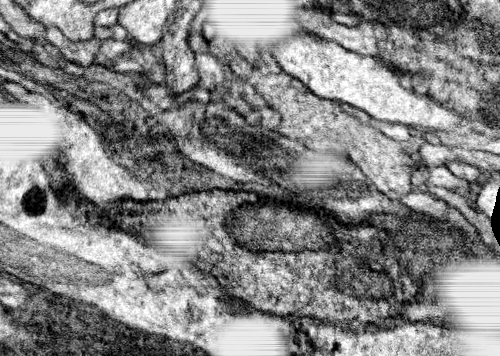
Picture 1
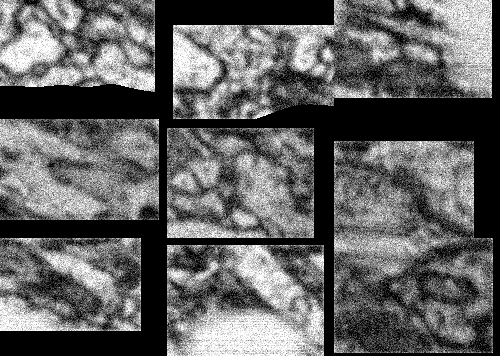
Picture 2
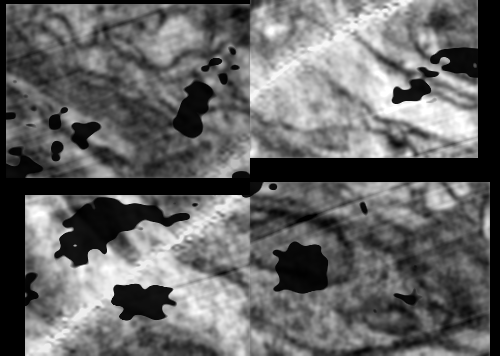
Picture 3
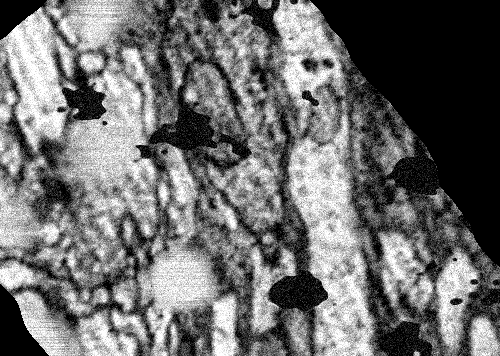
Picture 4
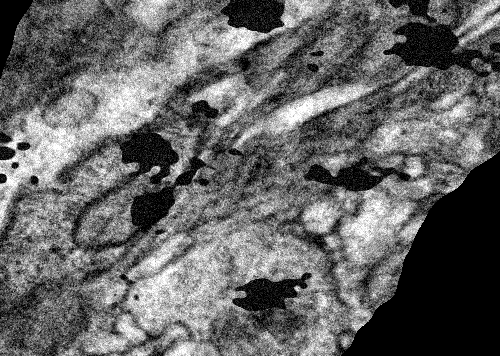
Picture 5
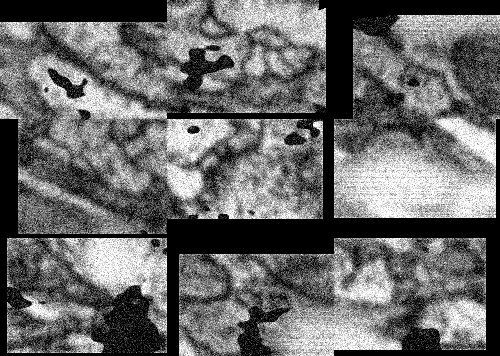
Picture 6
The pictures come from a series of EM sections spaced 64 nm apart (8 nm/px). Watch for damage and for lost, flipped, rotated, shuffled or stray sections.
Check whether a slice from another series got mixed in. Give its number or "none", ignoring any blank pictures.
none

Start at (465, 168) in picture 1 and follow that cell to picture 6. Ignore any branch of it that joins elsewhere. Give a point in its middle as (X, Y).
(299, 58)

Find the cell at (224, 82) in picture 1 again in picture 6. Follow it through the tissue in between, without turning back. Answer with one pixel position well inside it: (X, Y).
(185, 184)

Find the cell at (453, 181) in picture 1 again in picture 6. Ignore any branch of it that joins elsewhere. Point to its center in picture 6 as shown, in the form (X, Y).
(282, 70)

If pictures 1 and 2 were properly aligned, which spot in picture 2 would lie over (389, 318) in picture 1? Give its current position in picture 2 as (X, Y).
(434, 260)

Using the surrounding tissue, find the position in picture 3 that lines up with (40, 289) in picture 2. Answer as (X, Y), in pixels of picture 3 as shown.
(267, 128)

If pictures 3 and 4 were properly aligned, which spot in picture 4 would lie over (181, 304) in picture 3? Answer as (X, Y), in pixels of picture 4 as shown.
(345, 215)

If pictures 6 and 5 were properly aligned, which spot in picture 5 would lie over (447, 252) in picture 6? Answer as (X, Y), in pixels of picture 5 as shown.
(209, 47)

